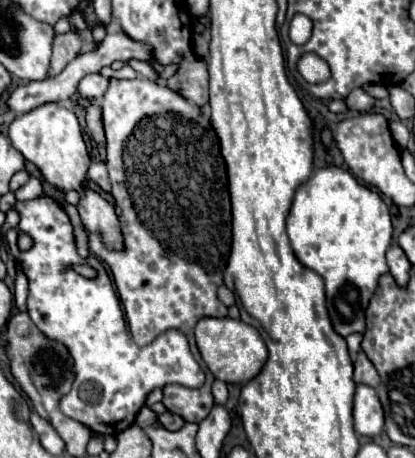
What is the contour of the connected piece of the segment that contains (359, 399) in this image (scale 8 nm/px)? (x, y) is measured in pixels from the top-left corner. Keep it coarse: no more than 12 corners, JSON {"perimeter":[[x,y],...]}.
{"perimeter":[[368,385],[354,395],[354,431],[376,437],[384,431],[384,411]]}

